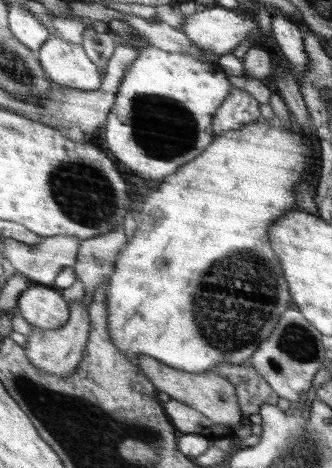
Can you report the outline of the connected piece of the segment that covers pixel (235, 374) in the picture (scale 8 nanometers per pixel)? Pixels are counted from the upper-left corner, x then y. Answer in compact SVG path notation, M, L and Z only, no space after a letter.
M250 360L237 365L234 363L218 365L216 372L236 386L242 415L239 425L226 425L219 431L219 434L231 436L246 424L251 414L259 413L260 406L263 404L277 405L278 392L266 382L266 379L252 366Z

